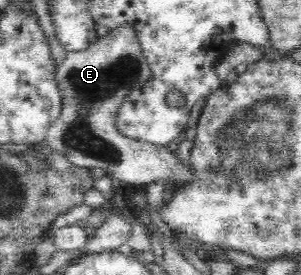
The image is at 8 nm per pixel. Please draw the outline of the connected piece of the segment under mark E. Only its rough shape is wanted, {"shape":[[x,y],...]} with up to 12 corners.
{"shape":[[117,25],[55,76],[46,144],[125,185],[190,182],[167,146],[117,128],[149,79],[134,27]]}

